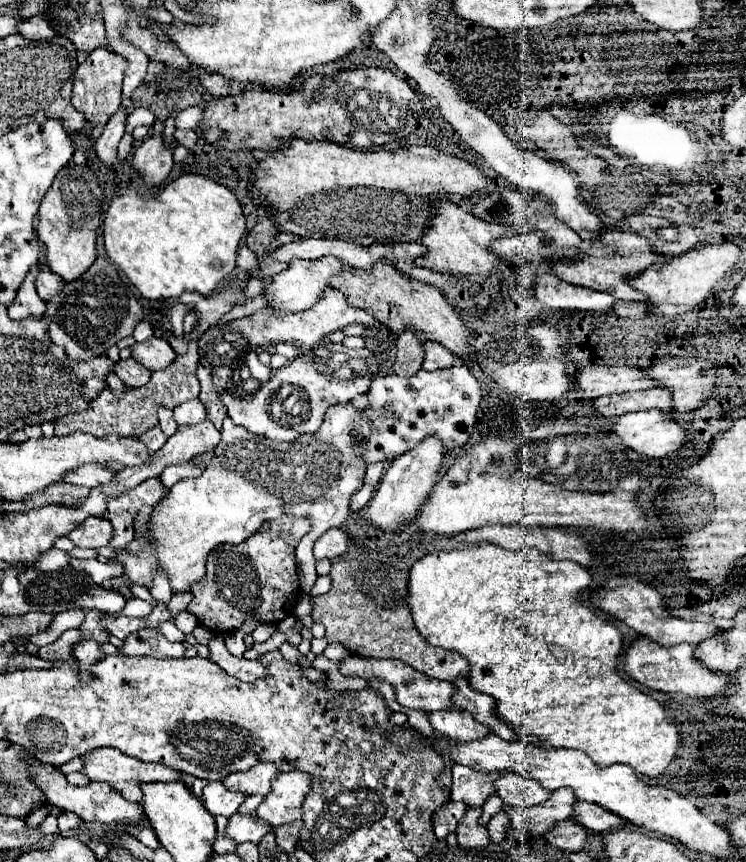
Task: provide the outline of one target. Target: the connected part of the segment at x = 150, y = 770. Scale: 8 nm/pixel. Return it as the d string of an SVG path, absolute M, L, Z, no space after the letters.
M102 746L102 748L94 748L90 752L86 752L82 756L84 768L82 772L88 776L90 782L106 782L112 786L112 790L116 790L124 800L128 802L140 802L142 800L142 790L140 784L142 782L174 782L174 780L188 780L184 774L170 770L168 766L162 764L152 764L152 762L142 762L138 758L132 758L128 754L122 754L116 748L110 746Z

